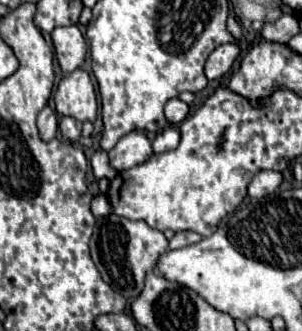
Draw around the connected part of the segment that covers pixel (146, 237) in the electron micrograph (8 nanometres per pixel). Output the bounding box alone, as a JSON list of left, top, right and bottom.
[89,213,167,301]

